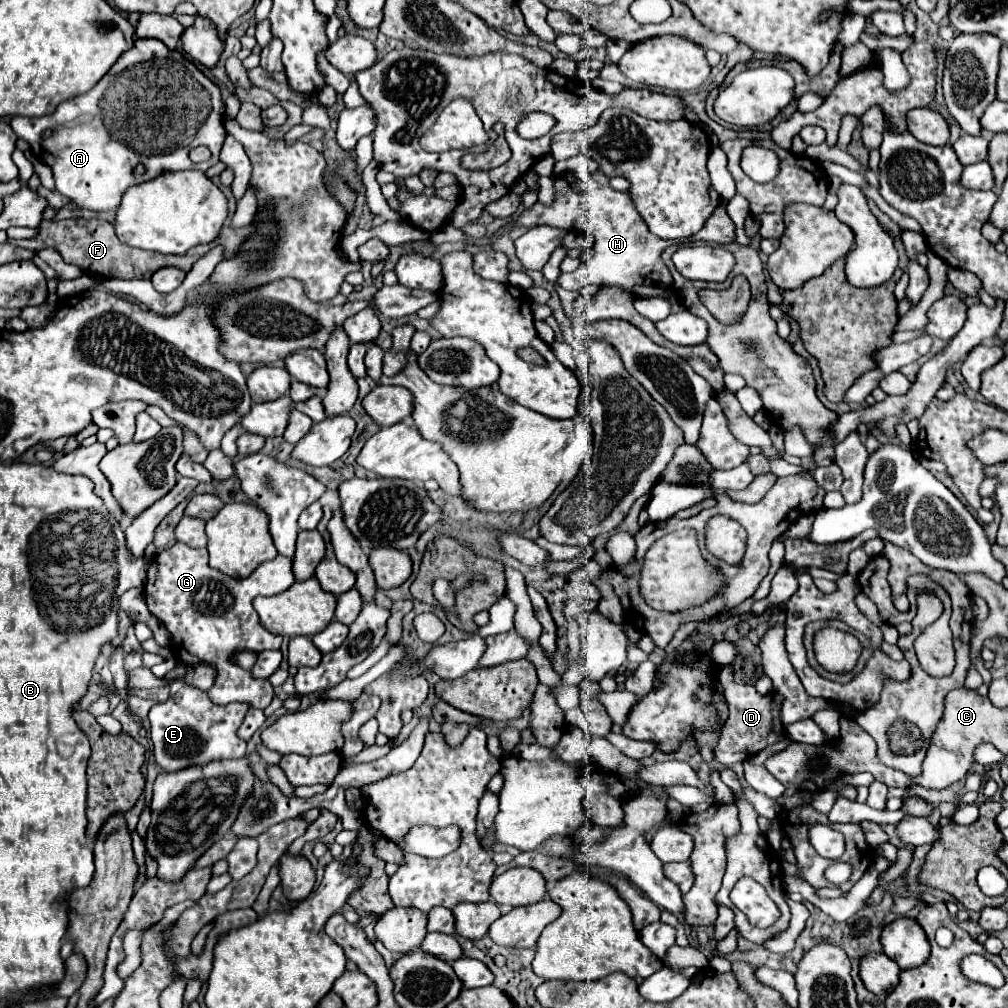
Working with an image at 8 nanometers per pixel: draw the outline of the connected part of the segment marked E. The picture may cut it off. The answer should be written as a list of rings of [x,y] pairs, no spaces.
[[[184,685],[174,697],[164,703],[156,703],[150,713],[150,739],[154,761],[162,771],[180,771],[194,765],[206,765],[220,759],[244,757],[246,741],[238,739],[238,723],[242,723],[248,711],[246,703],[214,705],[210,703],[206,691]]]

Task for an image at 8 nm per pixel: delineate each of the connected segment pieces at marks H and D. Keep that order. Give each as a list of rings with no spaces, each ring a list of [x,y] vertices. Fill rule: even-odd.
[[[602,171],[596,173],[588,173],[588,175],[580,175],[578,179],[574,179],[568,187],[562,187],[560,177],[554,177],[554,203],[552,205],[542,205],[540,201],[534,203],[530,209],[526,209],[516,221],[508,223],[506,227],[502,227],[500,231],[496,231],[494,235],[488,237],[488,243],[496,241],[504,231],[512,229],[512,227],[534,227],[534,225],[542,225],[542,223],[550,223],[550,225],[558,225],[564,229],[570,229],[572,225],[580,227],[584,233],[592,235],[596,245],[594,245],[594,255],[588,263],[582,263],[574,273],[562,273],[558,279],[558,285],[568,289],[568,291],[580,291],[584,285],[618,285],[624,287],[626,291],[632,291],[634,285],[646,285],[656,287],[670,287],[673,282],[671,273],[662,261],[662,252],[669,247],[673,242],[666,241],[652,235],[642,219],[642,215],[634,209],[634,203],[630,201],[628,193],[616,191],[610,187],[610,177],[604,175]]]
[[[724,667],[718,673],[718,681],[724,687],[724,697],[726,697],[728,707],[730,707],[730,717],[726,719],[726,723],[722,727],[720,741],[714,749],[714,759],[718,763],[722,763],[724,767],[730,767],[734,763],[746,761],[748,757],[756,755],[758,751],[766,749],[768,745],[780,741],[786,735],[786,729],[780,721],[782,695],[778,695],[776,691],[760,695],[754,685],[742,685],[742,683],[738,685],[732,679],[732,671],[724,669]]]

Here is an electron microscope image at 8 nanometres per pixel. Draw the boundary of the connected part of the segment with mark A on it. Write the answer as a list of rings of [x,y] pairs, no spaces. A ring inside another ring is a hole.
[[[138,39],[134,47],[124,51],[120,55],[120,61],[116,61],[112,69],[88,93],[60,103],[60,107],[52,115],[36,119],[16,115],[10,119],[10,127],[20,139],[28,141],[32,153],[52,169],[56,189],[62,195],[72,199],[82,209],[108,211],[118,207],[126,187],[152,179],[160,171],[206,171],[208,167],[218,163],[218,155],[226,139],[222,117],[224,103],[220,97],[220,89],[192,61],[188,61],[182,53],[168,49],[158,39]],[[46,129],[52,129],[50,137],[44,137]],[[198,145],[206,145],[212,151],[210,161],[190,163],[188,151]],[[136,165],[144,165],[146,175],[132,175]]]

